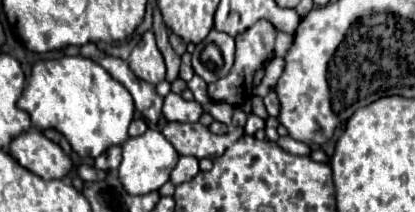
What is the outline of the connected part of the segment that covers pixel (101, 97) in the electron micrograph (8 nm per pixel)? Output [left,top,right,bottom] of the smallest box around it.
[17,56,135,158]

